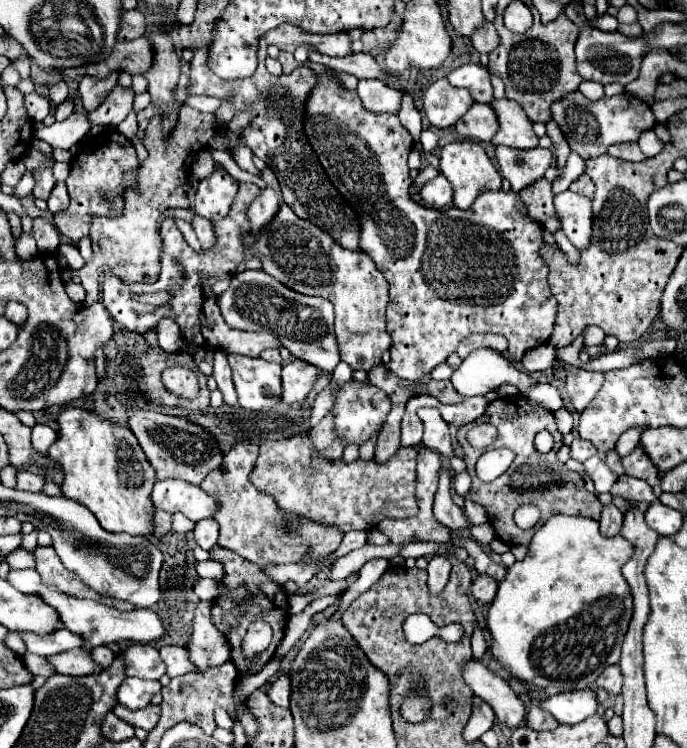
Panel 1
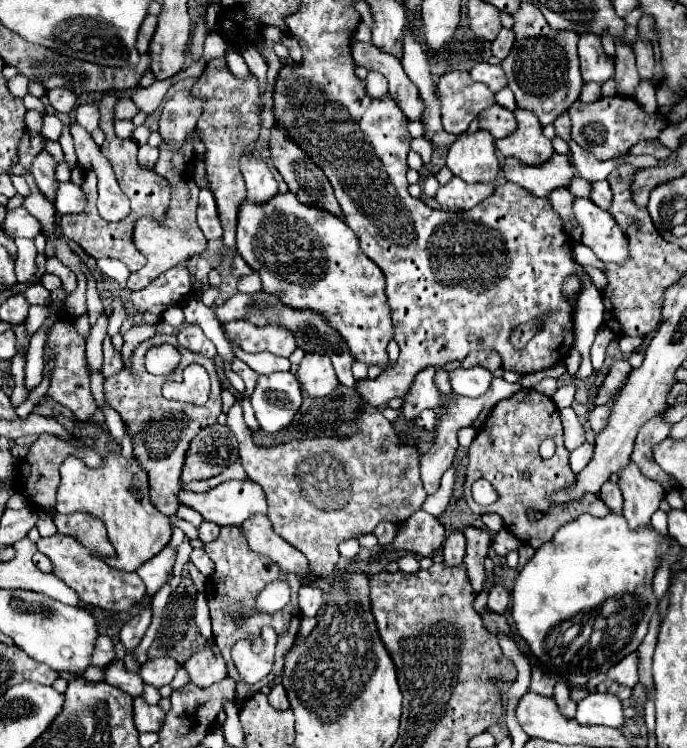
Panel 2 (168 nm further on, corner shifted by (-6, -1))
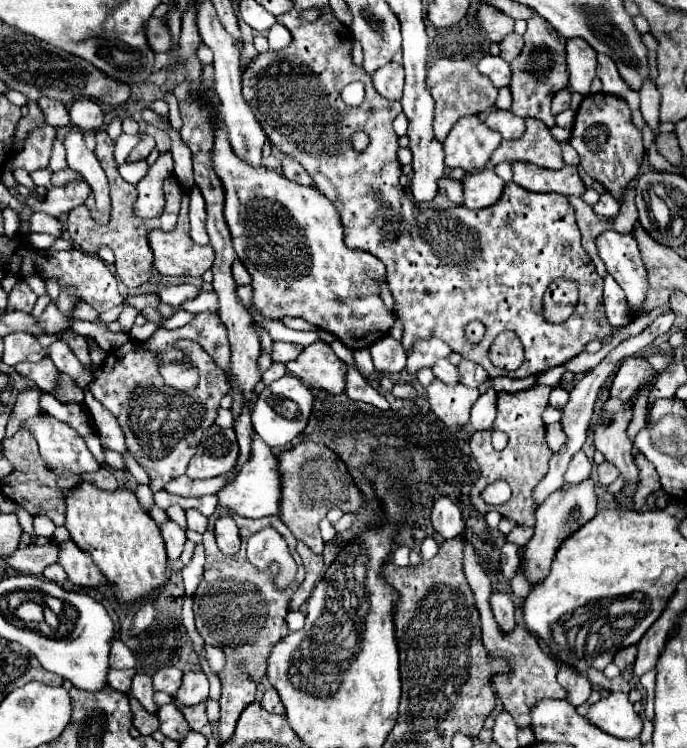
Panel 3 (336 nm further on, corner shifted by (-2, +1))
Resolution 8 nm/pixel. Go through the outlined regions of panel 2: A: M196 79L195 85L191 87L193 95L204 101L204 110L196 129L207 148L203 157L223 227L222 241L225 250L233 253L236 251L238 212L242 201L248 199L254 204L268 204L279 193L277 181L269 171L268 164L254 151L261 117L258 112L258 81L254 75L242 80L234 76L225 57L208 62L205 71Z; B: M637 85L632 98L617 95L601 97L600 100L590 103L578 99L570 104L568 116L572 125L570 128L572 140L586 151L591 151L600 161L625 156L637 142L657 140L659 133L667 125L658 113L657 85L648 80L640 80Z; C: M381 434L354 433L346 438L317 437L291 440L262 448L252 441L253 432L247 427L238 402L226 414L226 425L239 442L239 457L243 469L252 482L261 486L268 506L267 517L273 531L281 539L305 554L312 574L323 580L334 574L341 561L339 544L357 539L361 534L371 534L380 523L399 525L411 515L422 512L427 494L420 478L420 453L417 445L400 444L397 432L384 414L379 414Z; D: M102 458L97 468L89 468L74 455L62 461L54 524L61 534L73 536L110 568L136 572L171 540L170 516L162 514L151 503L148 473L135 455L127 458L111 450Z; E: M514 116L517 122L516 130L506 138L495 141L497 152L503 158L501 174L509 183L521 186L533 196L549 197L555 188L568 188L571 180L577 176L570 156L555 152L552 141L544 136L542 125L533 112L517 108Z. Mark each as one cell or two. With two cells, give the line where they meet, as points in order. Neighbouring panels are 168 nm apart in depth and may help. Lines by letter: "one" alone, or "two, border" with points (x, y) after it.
A: two, border (253, 151), (244, 154), (239, 159), (240, 172), (245, 182), (246, 198)
B: two, border (633, 96), (648, 113), (657, 112)
C: one
D: two, border (57, 513), (86, 511), (95, 515), (104, 526), (115, 551), (113, 557), (105, 561)
E: two, border (554, 151), (544, 162), (534, 164), (527, 163), (512, 155), (503, 158)

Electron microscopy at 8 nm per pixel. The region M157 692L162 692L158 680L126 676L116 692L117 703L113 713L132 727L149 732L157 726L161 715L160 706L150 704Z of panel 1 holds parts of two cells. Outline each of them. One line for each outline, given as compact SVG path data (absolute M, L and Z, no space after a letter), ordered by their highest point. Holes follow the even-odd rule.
M126 676L116 692L116 700L118 704L124 705L127 710L136 711L147 707L157 692L162 692L162 685L158 680Z
M116 703L113 713L121 721L129 723L132 727L145 729L145 731L149 732L157 726L161 715L161 708L158 705L149 704L144 709L133 711L127 710L124 705Z

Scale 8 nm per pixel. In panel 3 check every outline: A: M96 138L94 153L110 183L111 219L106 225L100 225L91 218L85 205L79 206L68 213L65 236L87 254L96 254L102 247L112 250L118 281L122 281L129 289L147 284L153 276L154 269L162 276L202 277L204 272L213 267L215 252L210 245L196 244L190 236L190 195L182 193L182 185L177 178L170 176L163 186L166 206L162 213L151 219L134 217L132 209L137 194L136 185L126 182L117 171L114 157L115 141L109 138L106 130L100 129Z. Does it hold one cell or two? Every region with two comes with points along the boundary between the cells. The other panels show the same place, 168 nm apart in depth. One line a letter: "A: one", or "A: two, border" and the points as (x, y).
A: two, border (182, 193), (174, 227), (170, 230), (156, 228), (148, 234), (154, 268)

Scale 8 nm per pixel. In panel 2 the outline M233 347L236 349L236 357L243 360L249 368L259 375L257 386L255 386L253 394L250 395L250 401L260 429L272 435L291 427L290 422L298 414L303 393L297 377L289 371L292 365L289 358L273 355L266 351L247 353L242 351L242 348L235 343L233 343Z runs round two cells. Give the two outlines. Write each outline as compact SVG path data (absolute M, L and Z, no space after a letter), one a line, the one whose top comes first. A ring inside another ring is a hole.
M233 343L236 349L236 357L243 360L249 368L257 372L258 375L269 375L278 371L289 371L291 368L291 361L288 357L277 356L263 351L260 353L247 353L242 351L239 345Z
M278 371L269 375L259 375L256 384L253 394L250 395L250 401L260 429L272 435L291 427L290 422L298 414L303 397L297 377L290 371Z

